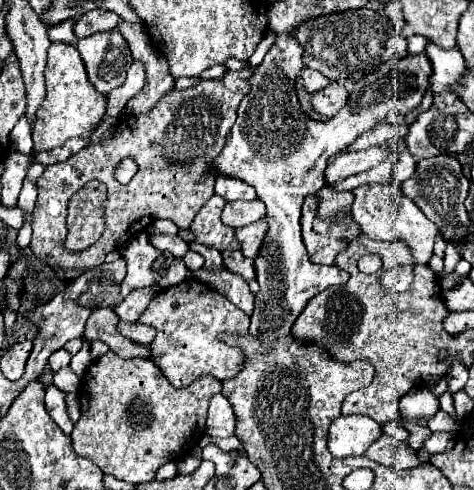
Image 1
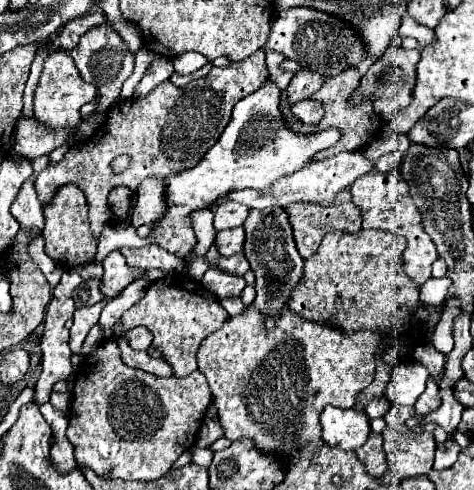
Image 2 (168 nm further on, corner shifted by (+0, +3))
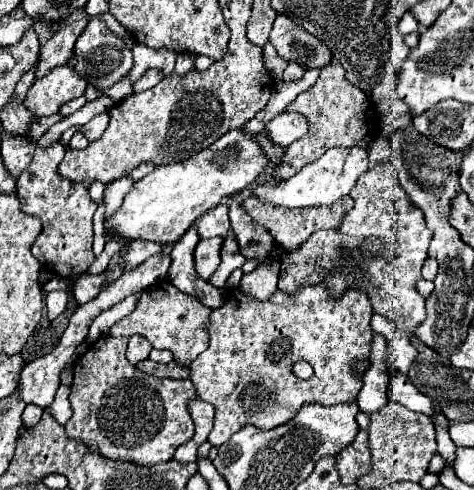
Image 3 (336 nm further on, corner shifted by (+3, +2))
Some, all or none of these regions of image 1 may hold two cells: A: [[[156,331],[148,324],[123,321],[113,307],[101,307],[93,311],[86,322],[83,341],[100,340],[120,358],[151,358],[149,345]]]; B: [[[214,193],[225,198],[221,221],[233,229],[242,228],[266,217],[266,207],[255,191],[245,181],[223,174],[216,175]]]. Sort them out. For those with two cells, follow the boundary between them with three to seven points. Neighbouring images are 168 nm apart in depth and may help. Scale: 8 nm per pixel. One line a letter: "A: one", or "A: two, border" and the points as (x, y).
A: two, border (119, 318), (116, 327), (125, 337), (136, 343), (148, 346)
B: two, border (257, 197), (246, 200), (226, 201)

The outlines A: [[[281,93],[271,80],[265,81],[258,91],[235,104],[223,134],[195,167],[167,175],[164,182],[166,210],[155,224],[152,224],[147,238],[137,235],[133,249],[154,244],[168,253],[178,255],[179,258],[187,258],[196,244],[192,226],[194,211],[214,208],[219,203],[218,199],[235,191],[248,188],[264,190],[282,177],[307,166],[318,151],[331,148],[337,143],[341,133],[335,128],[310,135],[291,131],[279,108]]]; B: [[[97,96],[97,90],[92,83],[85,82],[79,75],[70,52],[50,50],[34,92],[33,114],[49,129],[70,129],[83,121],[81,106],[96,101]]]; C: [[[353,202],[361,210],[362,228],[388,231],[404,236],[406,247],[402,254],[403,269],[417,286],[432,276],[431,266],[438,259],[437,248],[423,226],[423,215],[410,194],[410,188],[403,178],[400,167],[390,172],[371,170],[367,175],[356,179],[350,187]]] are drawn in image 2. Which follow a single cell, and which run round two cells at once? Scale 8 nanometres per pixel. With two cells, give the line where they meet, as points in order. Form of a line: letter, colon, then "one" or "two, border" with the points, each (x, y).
A: one
B: one
C: one

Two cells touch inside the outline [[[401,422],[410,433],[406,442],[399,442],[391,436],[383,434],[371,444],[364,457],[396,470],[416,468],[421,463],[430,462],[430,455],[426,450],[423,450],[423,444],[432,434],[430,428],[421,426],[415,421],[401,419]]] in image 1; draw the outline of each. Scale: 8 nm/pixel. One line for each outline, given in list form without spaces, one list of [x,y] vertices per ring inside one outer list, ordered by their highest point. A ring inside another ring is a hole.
[[[401,419],[402,425],[410,433],[410,437],[406,440],[407,445],[415,450],[416,457],[419,457],[421,463],[430,462],[430,455],[423,450],[423,444],[429,439],[432,431],[428,426],[421,426],[415,421],[406,421]]]
[[[383,434],[371,444],[364,457],[396,470],[416,468],[421,464],[415,450],[412,450],[406,442],[399,442],[387,434]]]

